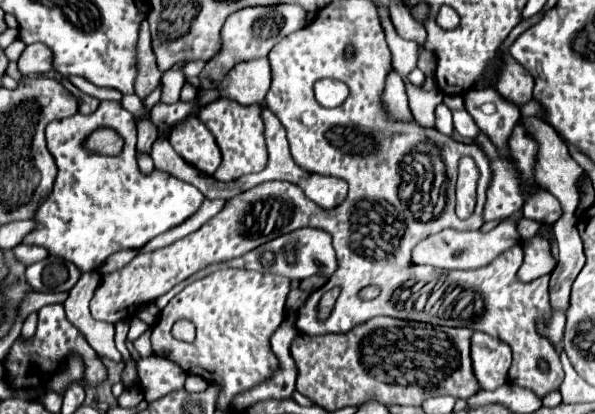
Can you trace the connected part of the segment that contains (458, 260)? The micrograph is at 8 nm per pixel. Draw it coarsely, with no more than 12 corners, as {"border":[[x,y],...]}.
{"border":[[515,220],[490,232],[443,230],[413,248],[411,264],[487,266],[521,240]]}

